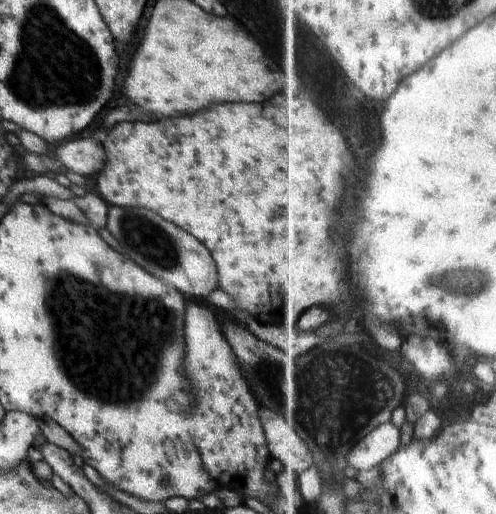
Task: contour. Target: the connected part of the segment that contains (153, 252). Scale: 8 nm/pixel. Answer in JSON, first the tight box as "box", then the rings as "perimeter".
{"box":[108,205,218,296],"perimeter":[[[108,205],[108,232],[122,246],[123,255],[146,272],[188,296],[208,296],[218,287],[218,272],[208,249],[185,230],[147,208]]]}

